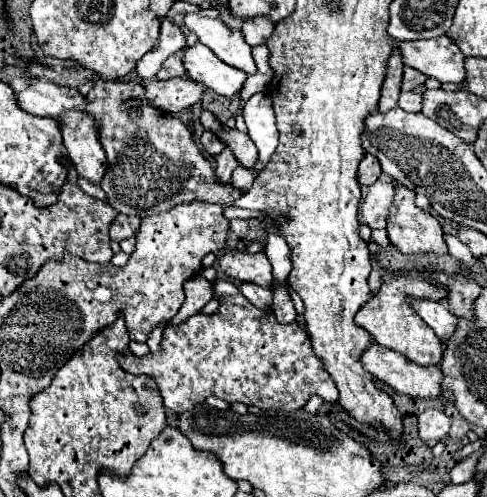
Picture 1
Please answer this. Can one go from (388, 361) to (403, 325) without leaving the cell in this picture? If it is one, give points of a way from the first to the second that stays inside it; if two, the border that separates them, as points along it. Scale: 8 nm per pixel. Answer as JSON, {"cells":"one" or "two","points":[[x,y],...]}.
{"cells":"two","points":[[373,342],[383,346],[384,350],[390,349],[399,352],[414,364],[425,367],[439,365]]}

